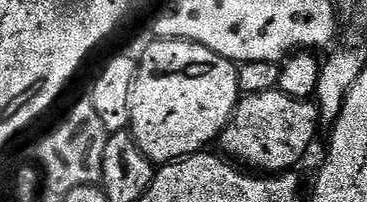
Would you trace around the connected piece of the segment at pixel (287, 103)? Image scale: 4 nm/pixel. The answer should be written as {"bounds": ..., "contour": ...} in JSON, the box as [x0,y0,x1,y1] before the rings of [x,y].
{"bounds":[217,91,321,174],"contour":[[[281,91],[262,92],[252,96],[244,95],[235,107],[235,113],[225,126],[217,141],[222,155],[238,162],[244,169],[254,170],[259,174],[282,174],[294,169],[294,164],[303,160],[303,155],[311,148],[315,134],[321,130],[318,107],[311,100],[295,100]]]}

